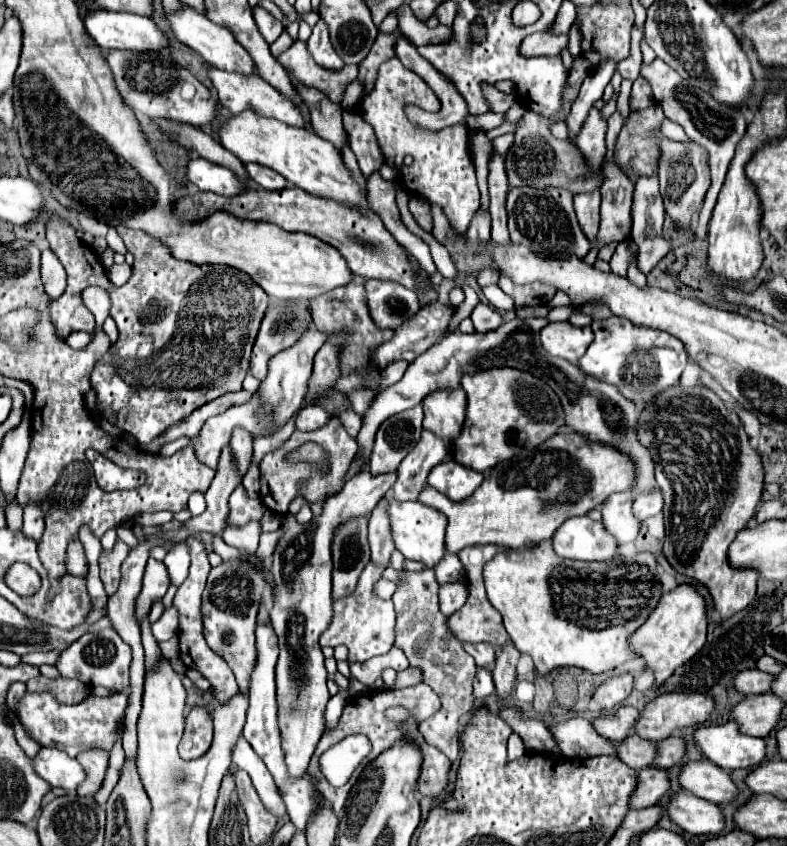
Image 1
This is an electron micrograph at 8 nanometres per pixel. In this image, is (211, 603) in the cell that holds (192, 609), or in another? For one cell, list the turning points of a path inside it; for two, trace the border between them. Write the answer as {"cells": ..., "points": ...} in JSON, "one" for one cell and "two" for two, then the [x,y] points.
{"cells":"two","points":[[211,568],[202,595],[204,637],[207,639],[210,649],[215,651],[230,666],[236,679]]}

